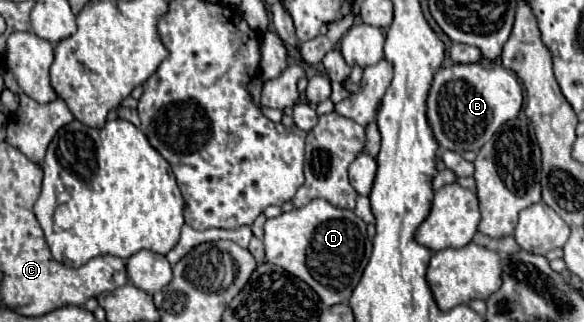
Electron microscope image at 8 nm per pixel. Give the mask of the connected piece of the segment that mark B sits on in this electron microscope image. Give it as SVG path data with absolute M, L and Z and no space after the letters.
M483 59L471 65L455 63L451 67L441 67L435 73L427 99L427 117L441 147L457 153L477 153L503 123L519 115L521 105L523 93L515 73Z

